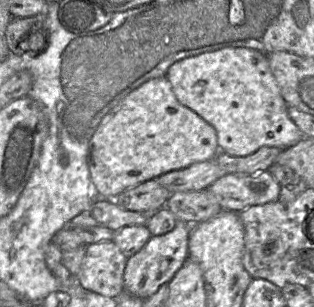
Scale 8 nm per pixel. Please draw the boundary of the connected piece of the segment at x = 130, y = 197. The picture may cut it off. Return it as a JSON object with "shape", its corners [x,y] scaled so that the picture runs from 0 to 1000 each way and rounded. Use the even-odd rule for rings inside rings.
{"shape":[[[481,583],[411,612],[363,651],[373,668],[411,687],[494,694],[525,674],[541,635],[497,583]]]}

